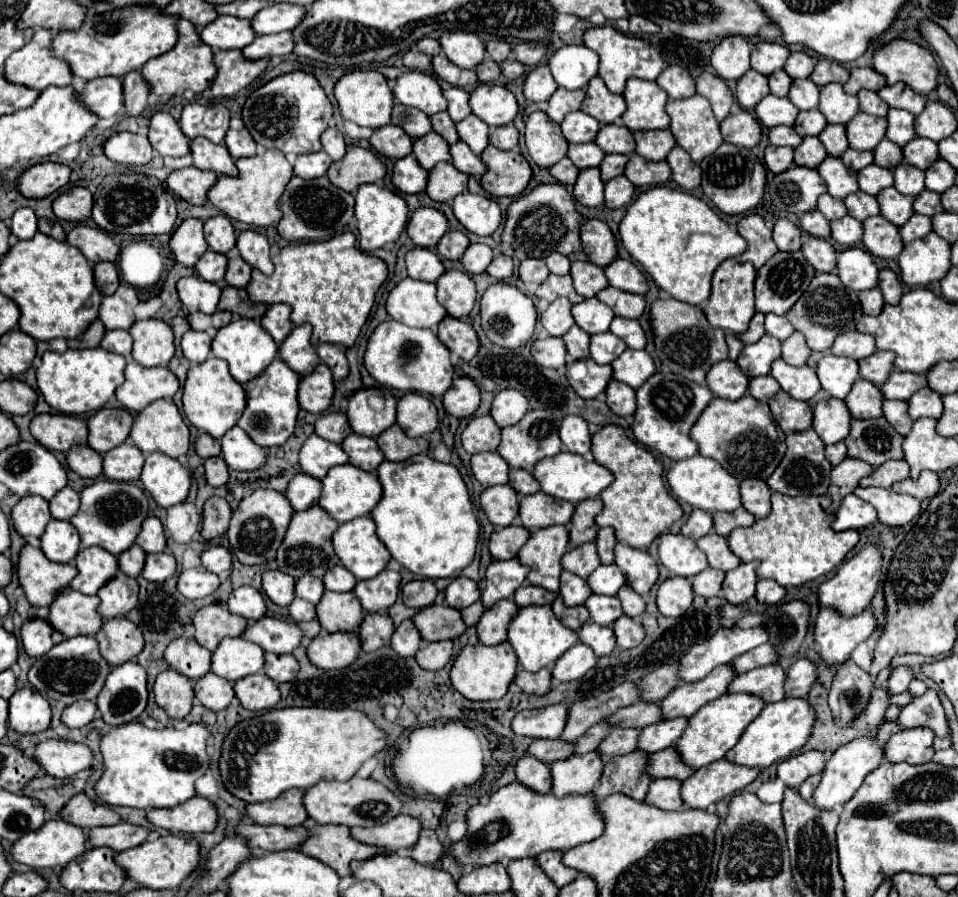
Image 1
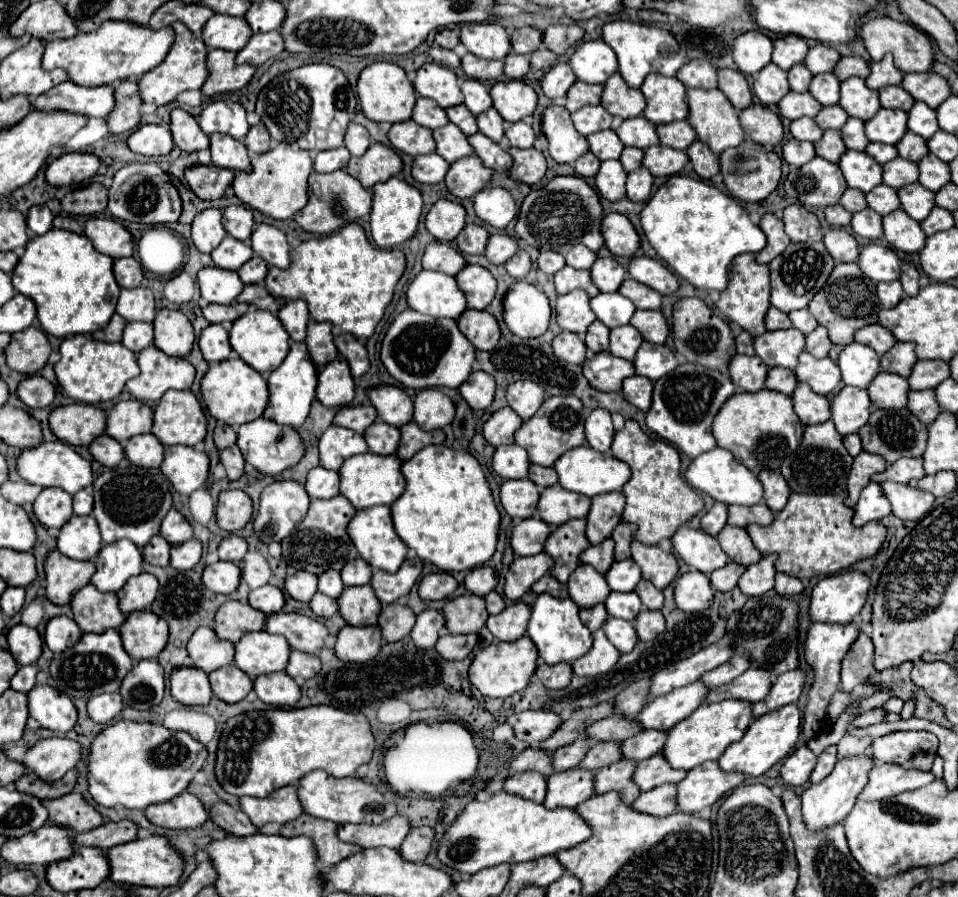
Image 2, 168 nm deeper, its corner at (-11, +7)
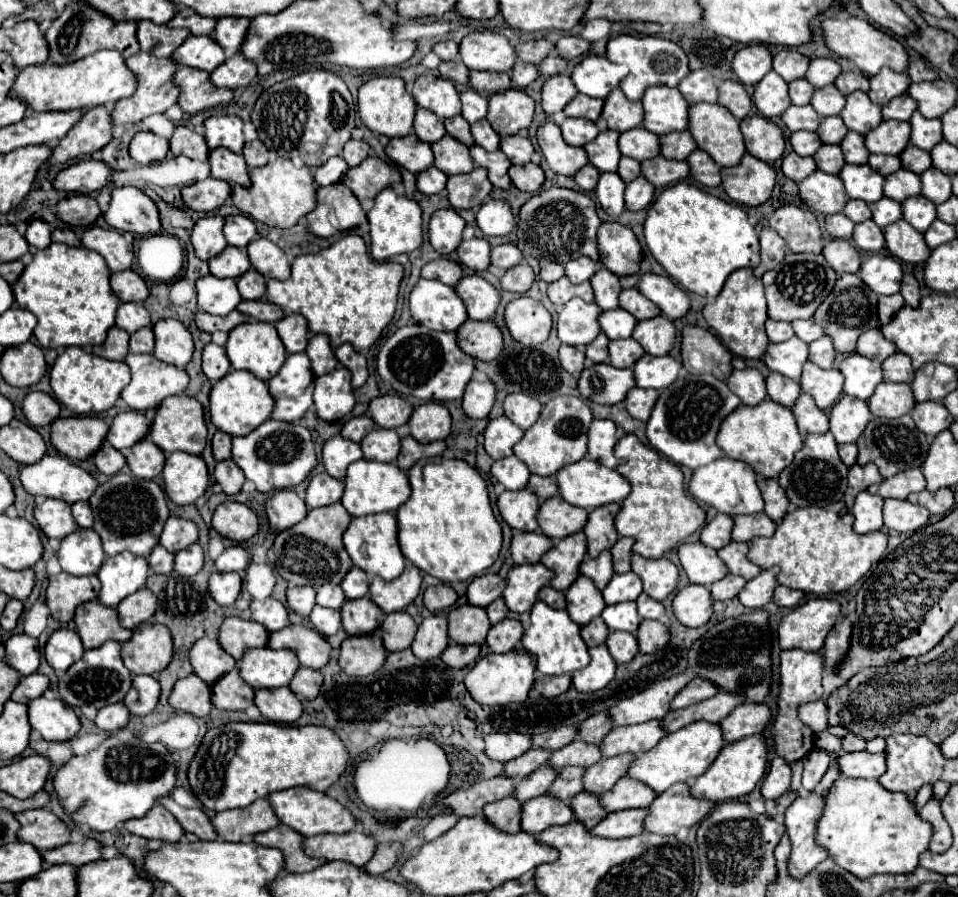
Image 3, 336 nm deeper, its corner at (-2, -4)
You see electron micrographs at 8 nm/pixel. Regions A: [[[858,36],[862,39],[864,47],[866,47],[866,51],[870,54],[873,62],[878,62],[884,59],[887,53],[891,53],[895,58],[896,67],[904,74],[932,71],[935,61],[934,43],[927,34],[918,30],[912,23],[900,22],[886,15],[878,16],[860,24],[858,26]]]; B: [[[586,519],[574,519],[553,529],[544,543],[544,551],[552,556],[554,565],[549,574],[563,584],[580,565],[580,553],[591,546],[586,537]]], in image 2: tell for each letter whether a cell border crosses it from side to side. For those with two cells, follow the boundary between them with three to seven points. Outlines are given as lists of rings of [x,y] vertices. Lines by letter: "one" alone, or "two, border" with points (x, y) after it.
A: one
B: one

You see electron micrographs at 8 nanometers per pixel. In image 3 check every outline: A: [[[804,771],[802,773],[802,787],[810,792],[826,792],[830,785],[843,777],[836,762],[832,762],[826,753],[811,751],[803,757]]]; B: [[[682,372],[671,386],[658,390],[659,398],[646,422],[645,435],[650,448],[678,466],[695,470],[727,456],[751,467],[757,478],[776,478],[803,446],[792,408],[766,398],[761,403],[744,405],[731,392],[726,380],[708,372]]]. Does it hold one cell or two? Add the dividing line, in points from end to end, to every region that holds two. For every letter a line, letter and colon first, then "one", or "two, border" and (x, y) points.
A: two, border (832, 762), (815, 785), (814, 791)
B: two, border (741, 405), (736, 407), (718, 426), (715, 443), (722, 455)

